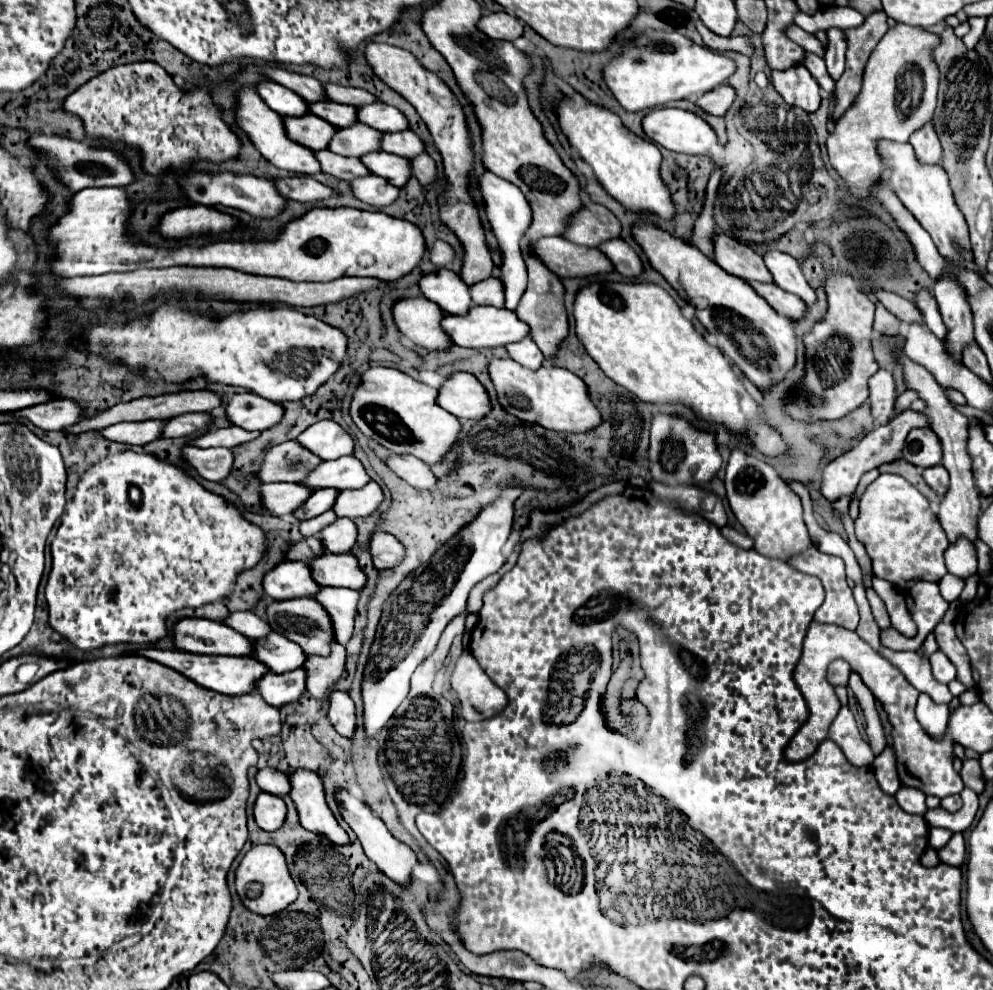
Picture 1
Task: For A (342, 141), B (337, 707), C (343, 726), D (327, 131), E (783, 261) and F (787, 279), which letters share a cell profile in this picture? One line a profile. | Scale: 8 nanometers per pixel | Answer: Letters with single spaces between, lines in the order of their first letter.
A
B C
D
E F

